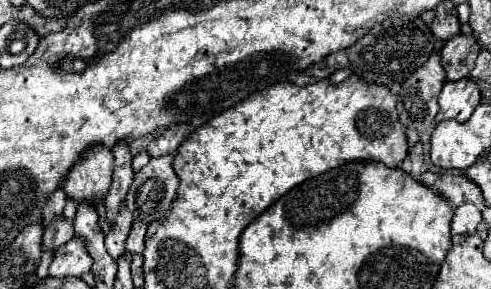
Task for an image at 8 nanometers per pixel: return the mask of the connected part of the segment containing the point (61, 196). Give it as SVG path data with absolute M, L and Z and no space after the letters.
M58 188L55 192L50 194L42 210L42 224L44 228L63 213L67 196L64 194L63 188Z

